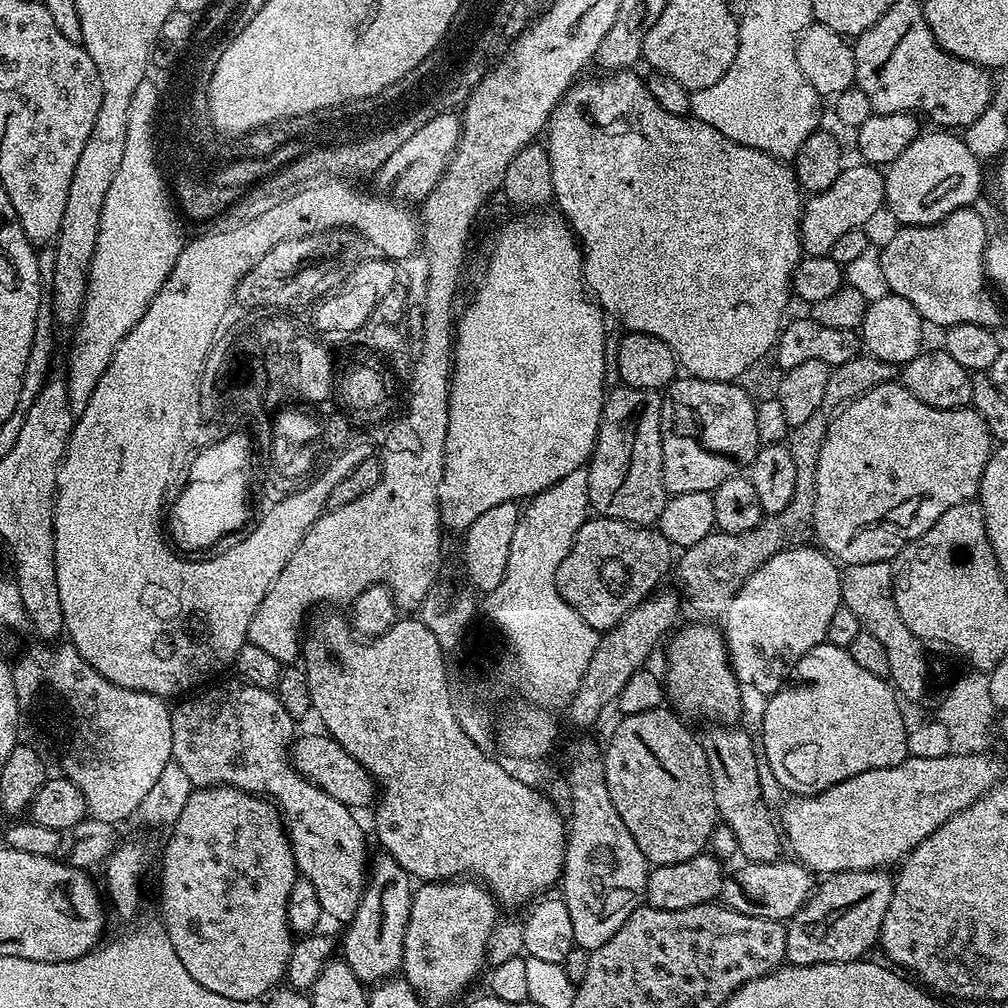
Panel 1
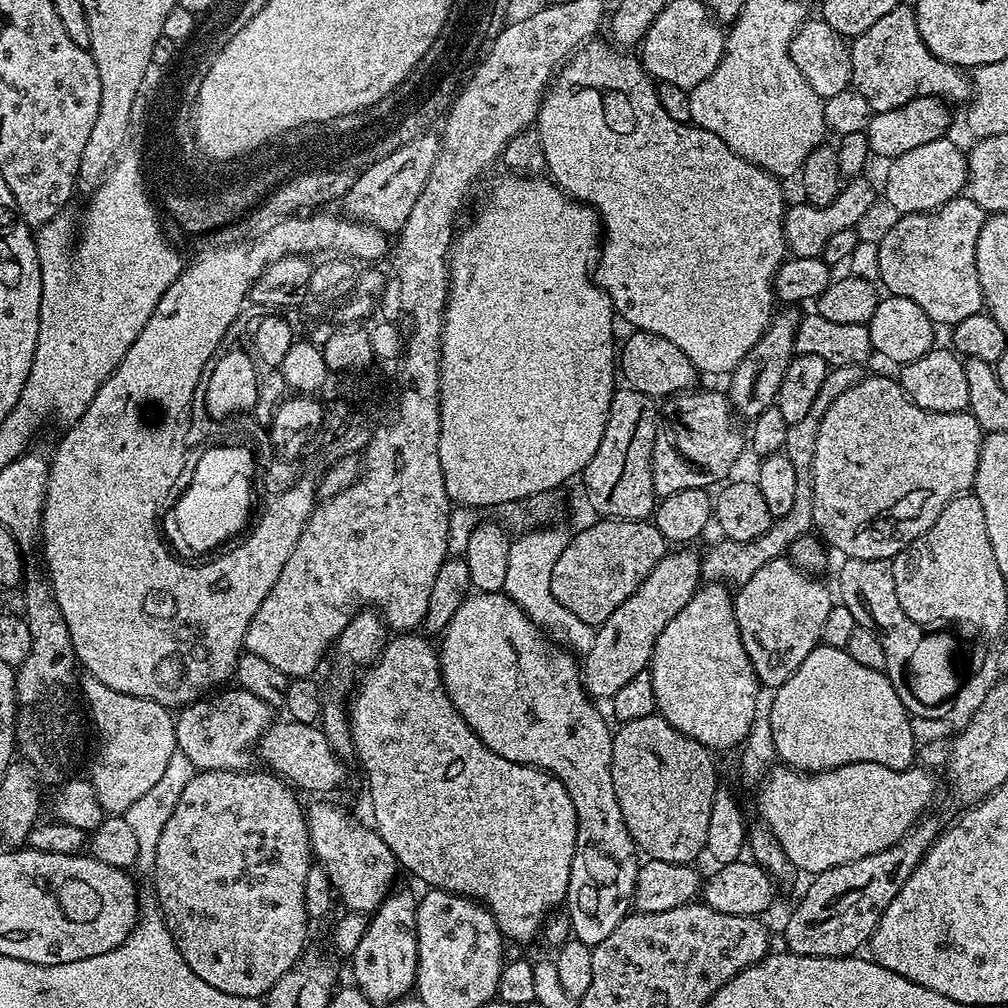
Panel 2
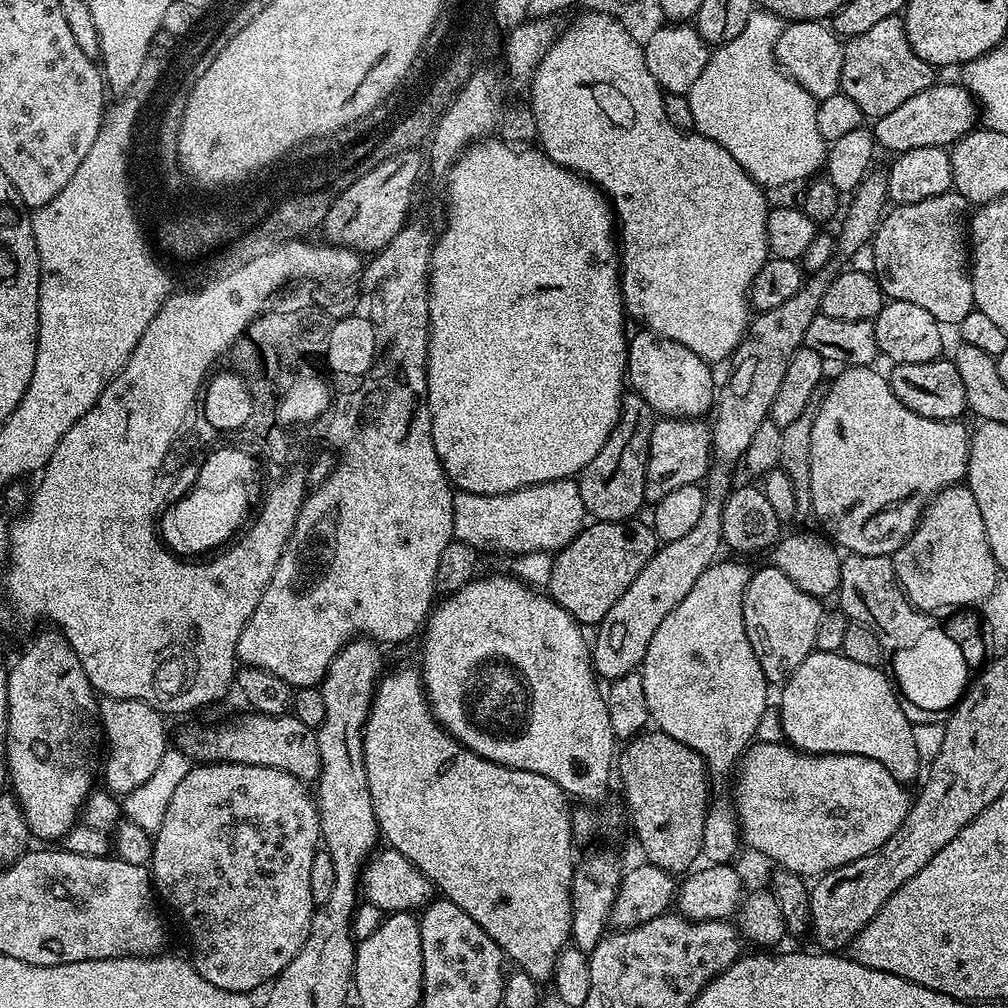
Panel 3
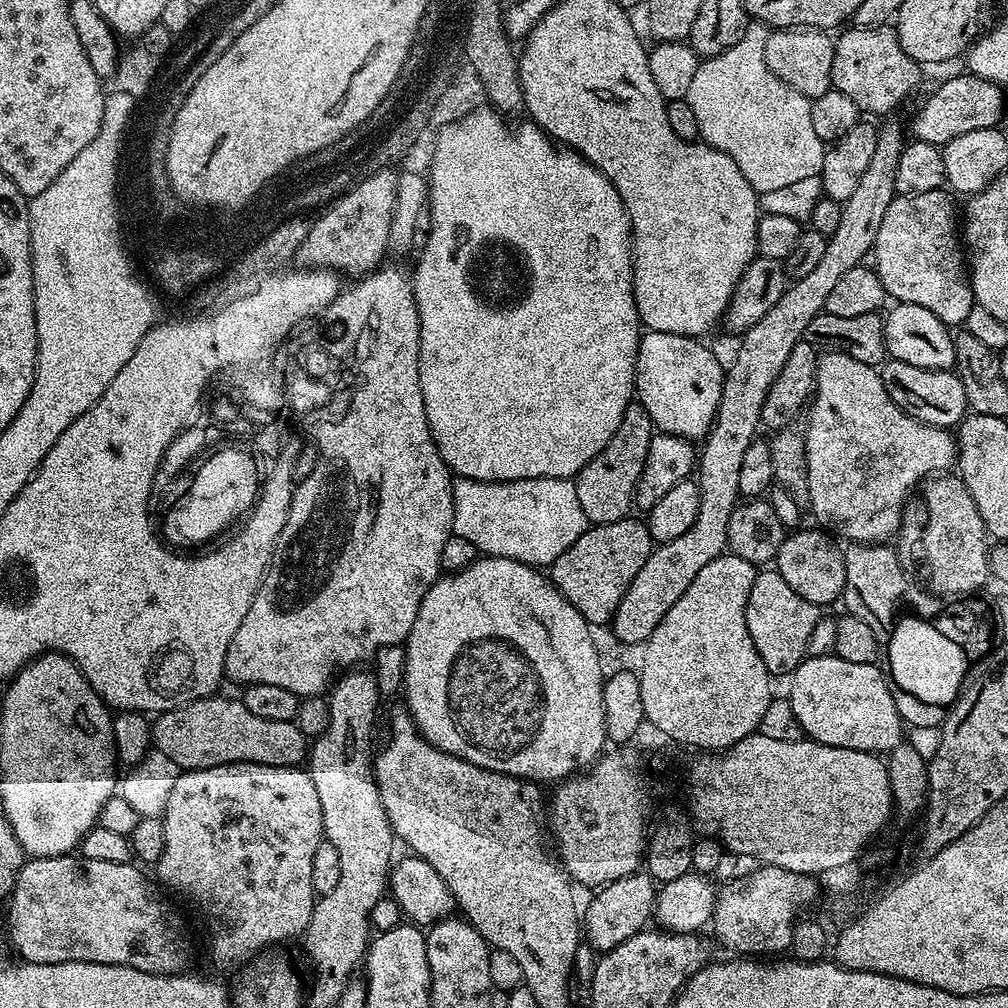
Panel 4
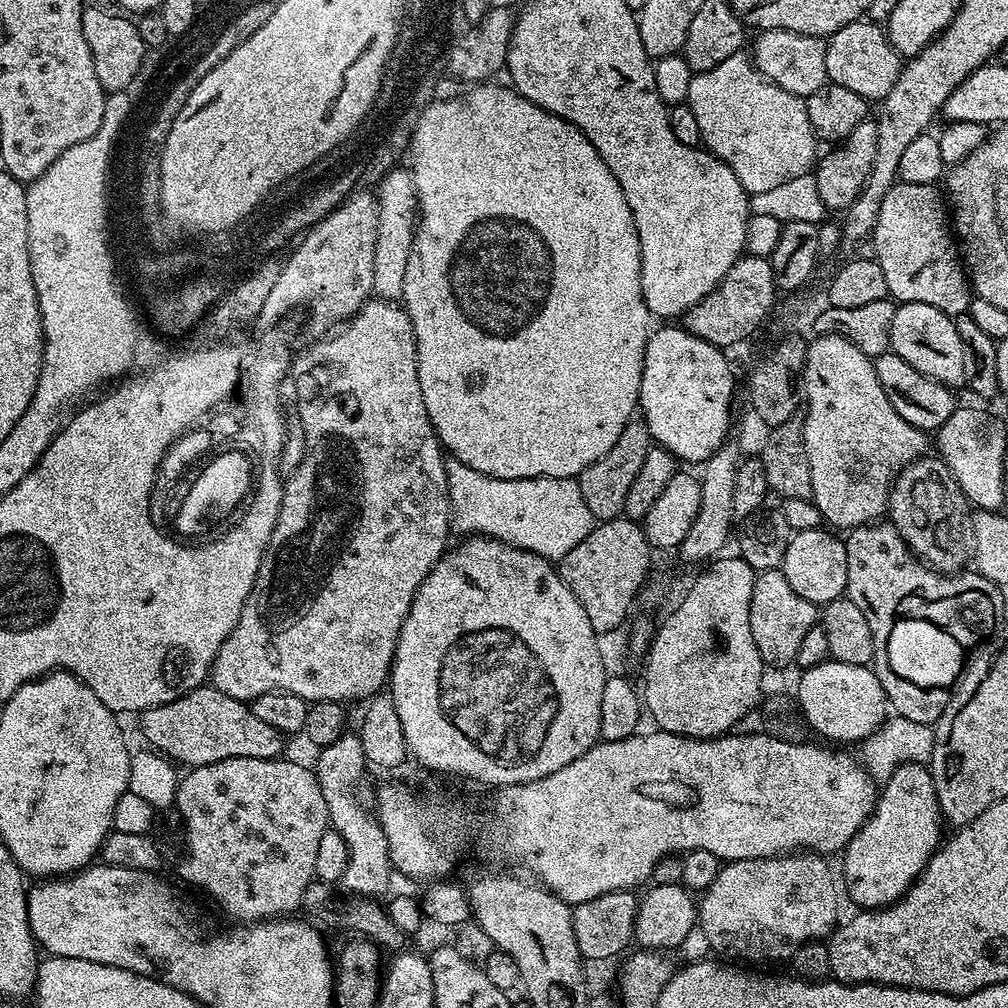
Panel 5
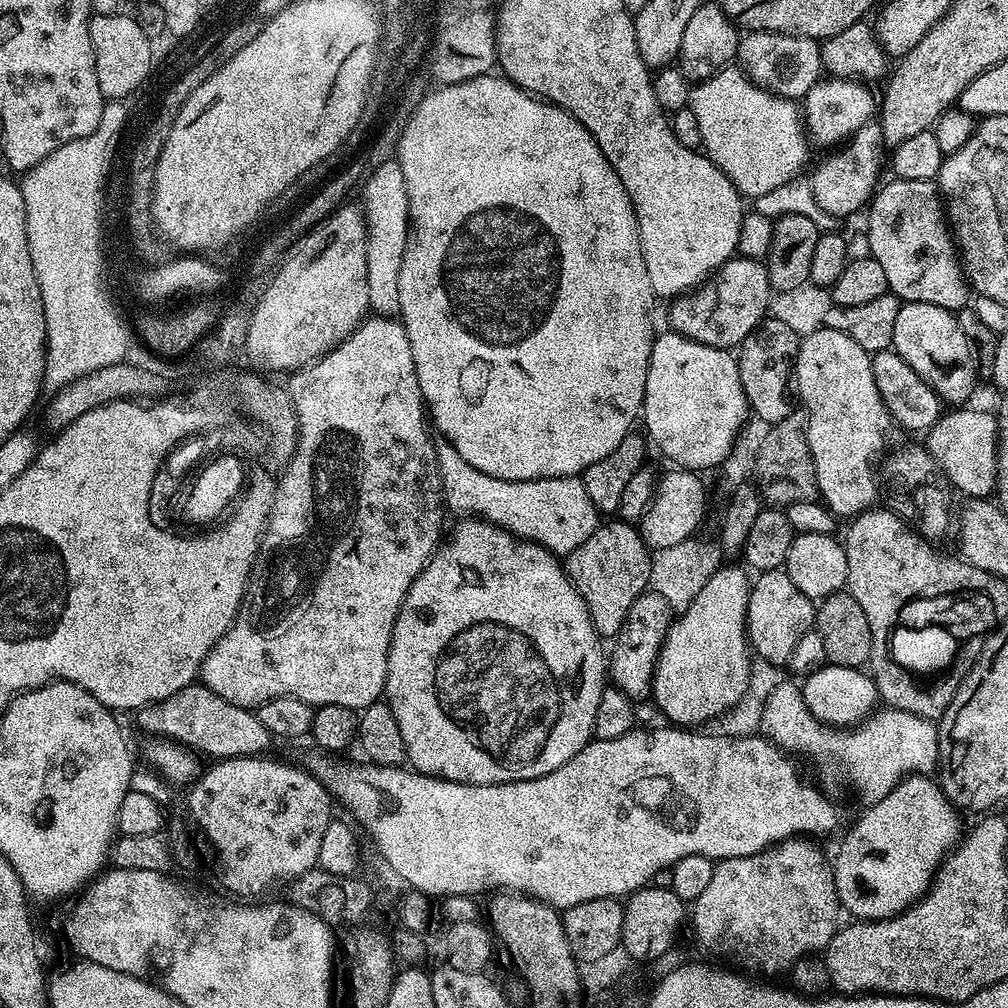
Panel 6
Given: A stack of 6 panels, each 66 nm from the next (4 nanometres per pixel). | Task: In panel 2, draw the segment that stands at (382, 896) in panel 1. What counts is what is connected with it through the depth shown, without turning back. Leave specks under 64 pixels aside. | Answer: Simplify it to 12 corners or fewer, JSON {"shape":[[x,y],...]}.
{"shape":[[397,887],[350,957],[355,987],[391,1006],[416,986],[417,893]]}

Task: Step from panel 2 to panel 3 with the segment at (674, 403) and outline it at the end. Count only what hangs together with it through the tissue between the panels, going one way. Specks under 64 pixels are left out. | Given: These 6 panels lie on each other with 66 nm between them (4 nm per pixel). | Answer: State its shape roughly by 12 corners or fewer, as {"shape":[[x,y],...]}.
{"shape":[[700,418],[657,419],[644,498],[700,484],[713,463]]}

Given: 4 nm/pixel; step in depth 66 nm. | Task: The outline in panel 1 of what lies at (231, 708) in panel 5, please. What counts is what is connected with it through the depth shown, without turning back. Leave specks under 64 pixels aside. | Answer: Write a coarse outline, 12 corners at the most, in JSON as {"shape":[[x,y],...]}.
{"shape":[[323,731],[297,735],[298,774],[361,810],[377,799],[362,762]]}

